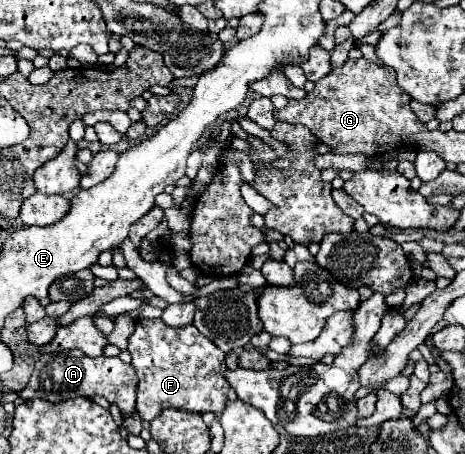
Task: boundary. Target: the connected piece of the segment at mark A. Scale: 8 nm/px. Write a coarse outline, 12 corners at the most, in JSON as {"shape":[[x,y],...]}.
{"shape":[[84,353],[40,357],[22,399],[100,395],[128,419],[134,367]]}

